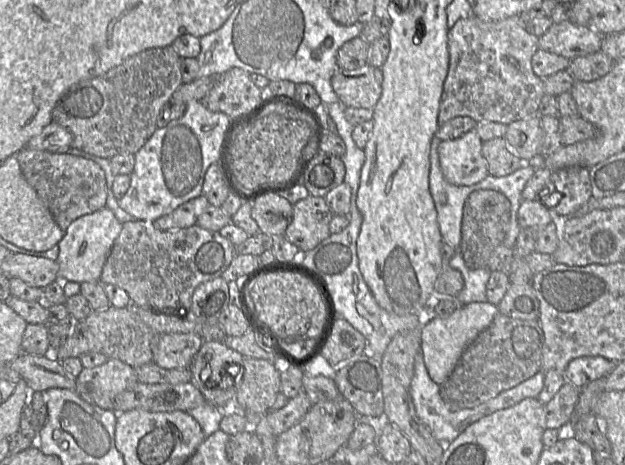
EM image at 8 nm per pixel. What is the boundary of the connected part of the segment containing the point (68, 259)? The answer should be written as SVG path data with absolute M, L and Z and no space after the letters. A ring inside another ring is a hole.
M108 207L75 219L58 243L58 277L78 283L99 281L106 258L121 230L122 223Z

